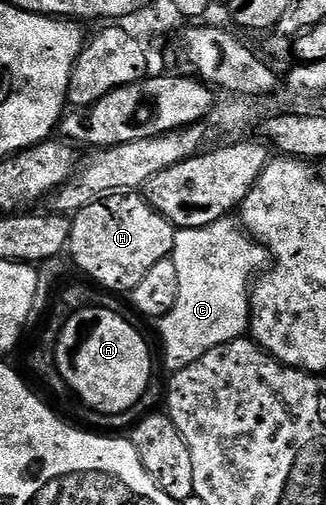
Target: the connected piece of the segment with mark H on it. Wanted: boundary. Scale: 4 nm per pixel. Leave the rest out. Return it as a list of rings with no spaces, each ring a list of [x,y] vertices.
[[[114,193],[87,205],[72,216],[73,228],[67,248],[77,267],[94,279],[98,288],[132,293],[146,273],[173,254],[177,231],[148,203],[141,193]]]

